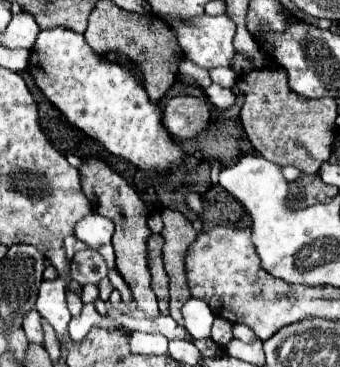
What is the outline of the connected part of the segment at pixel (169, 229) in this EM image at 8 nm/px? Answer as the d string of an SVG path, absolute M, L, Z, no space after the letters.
M163 210L163 262L165 262L165 272L171 282L171 302L169 310L171 316L177 320L177 324L183 324L181 316L181 306L185 300L191 298L187 278L185 278L185 250L187 246L195 240L197 232L191 226L191 222L177 210Z

